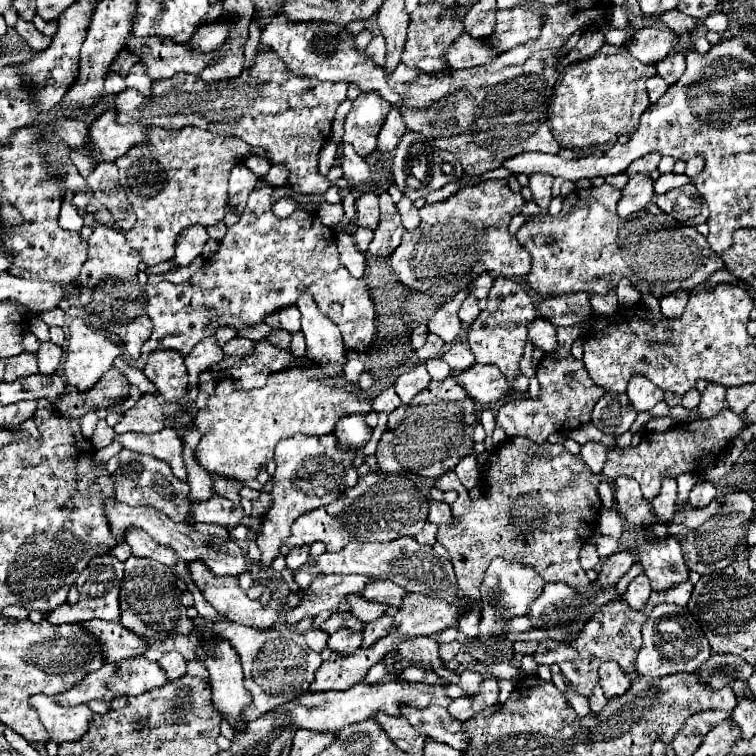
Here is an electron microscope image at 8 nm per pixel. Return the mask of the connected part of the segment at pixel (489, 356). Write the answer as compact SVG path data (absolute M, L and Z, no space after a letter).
M496 278L486 300L486 308L468 330L468 346L478 364L494 364L508 378L508 382L514 382L514 378L520 376L520 358L526 346L528 324L538 316L538 310L524 288L510 278Z

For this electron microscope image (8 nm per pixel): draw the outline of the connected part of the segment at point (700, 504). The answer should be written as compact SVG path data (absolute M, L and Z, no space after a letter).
M704 482L704 484L696 484L696 486L692 488L688 504L690 504L692 508L704 508L704 506L708 506L714 498L716 498L716 488L714 488L710 482Z

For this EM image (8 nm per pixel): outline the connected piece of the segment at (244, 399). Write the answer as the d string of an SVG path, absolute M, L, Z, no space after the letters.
M291 368L272 374L262 388L250 392L236 390L236 382L224 378L216 386L216 394L208 398L206 408L198 410L194 430L200 430L200 444L196 446L196 460L210 474L238 478L242 482L252 480L274 458L274 448L280 438L292 438L296 434L326 436L334 432L336 422L348 414L372 412L372 402L340 388L324 386L319 368Z

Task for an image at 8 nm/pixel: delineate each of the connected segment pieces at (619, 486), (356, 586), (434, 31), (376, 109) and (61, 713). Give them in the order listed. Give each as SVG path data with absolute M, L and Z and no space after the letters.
M620 476L614 480L614 500L620 516L630 524L640 526L656 520L652 514L652 504L642 496L642 490L634 478Z
M318 574L310 588L306 590L302 602L296 608L286 610L286 624L294 626L304 616L316 616L324 610L336 610L338 604L348 594L362 594L364 586L368 582L374 582L376 578L360 576L360 574Z
M426 4L418 6L410 14L410 26L408 26L408 40L402 54L402 62L410 68L420 68L424 72L442 72L446 70L446 62L442 60L442 50L452 44L454 36L460 36L464 32L462 20L454 18L454 10L444 8L442 4Z
M377 92L361 93L352 102L352 110L344 122L344 138L354 146L360 156L370 156L376 148L376 134L380 132L384 118L392 106Z
M36 694L30 700L32 706L38 710L40 720L50 734L50 740L56 740L58 744L78 742L88 732L88 726L94 718L94 712L88 706L64 708L44 694Z

